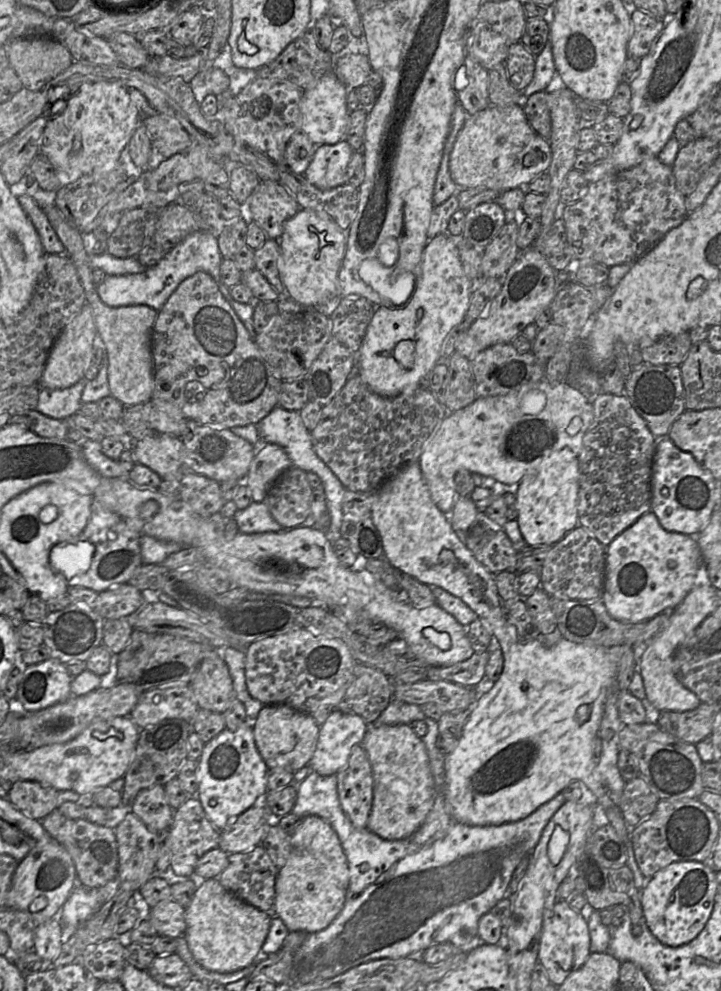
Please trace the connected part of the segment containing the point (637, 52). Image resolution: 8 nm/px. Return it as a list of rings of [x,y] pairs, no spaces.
[[[636,9],[631,14],[632,35],[627,44],[628,56],[636,59],[646,56],[662,33],[666,20]]]

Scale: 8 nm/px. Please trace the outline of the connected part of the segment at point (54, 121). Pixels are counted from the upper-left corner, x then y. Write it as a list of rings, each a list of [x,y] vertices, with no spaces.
[[[110,81],[83,84],[68,98],[63,111],[48,120],[40,139],[39,153],[51,162],[61,186],[83,175],[107,173],[115,168],[140,118],[128,93],[129,87]]]

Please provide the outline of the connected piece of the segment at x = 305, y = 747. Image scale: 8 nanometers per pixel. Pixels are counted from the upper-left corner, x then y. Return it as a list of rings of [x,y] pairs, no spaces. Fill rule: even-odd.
[[[266,704],[251,726],[256,747],[269,769],[284,769],[294,773],[310,763],[320,727],[311,715],[285,704]]]

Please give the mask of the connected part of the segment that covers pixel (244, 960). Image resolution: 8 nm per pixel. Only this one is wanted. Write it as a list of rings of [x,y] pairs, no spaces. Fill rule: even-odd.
[[[205,879],[185,908],[187,927],[183,936],[198,964],[210,971],[230,973],[251,965],[262,954],[261,948],[269,932],[272,916],[273,913],[260,911],[229,892],[217,879]]]

